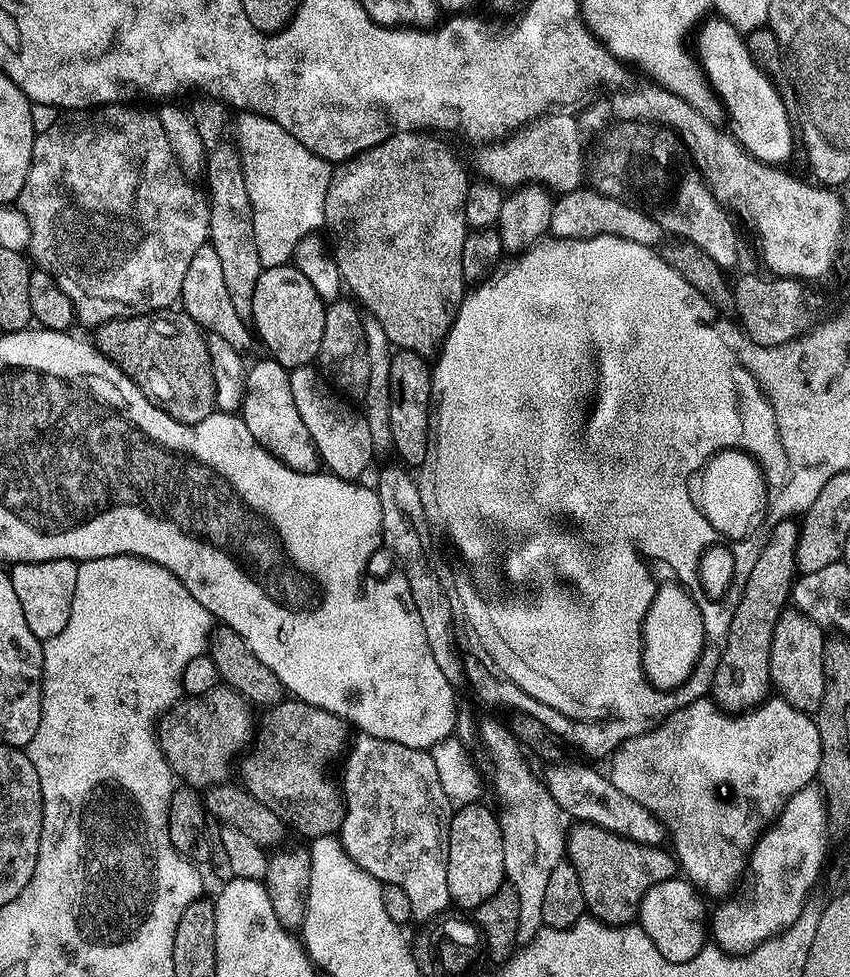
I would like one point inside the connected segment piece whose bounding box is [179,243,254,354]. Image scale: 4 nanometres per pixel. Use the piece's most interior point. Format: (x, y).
(203, 297)

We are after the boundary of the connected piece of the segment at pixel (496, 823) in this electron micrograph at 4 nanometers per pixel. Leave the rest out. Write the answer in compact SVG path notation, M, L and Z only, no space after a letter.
M484 802L455 809L452 828L448 832L448 865L446 882L450 886L450 901L460 908L474 910L490 898L498 889L505 887L504 851L500 817L487 808Z

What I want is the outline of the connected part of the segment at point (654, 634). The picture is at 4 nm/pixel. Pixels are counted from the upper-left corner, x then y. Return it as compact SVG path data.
M678 568L660 570L654 596L651 596L645 607L639 624L642 634L639 640L640 664L646 664L652 686L678 692L686 690L684 684L698 664L696 654L707 654L710 651L710 648L700 648L702 636L710 636L710 630L702 628L702 622L706 622L706 610L690 592L684 590L684 580L678 576Z

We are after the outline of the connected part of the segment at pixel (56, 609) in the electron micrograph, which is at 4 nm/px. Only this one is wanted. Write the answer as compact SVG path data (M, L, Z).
M47 560L11 565L10 575L14 582L14 594L18 594L22 614L26 614L26 626L30 626L34 638L38 638L41 642L54 638L54 634L62 634L62 630L66 630L66 622L70 618L70 610L74 602L74 582L78 582L76 565L77 561L74 560Z

